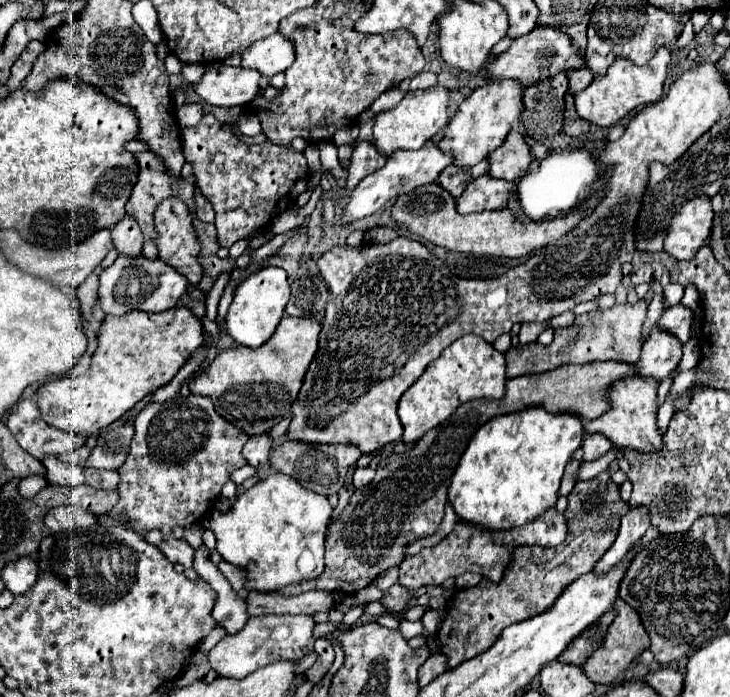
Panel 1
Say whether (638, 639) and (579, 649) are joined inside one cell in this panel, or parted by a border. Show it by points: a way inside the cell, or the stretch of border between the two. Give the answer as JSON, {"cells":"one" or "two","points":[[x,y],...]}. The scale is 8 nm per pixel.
{"cells":"two","points":[[582,666],[603,644],[607,629],[609,629],[617,616],[617,610],[614,608]]}

